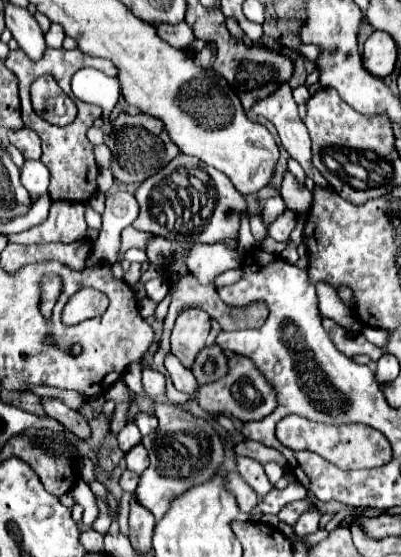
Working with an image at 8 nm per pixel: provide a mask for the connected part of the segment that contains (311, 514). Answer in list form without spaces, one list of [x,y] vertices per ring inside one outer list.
[[[310,509],[308,513],[304,513],[304,515],[300,517],[300,521],[294,525],[294,531],[296,531],[296,535],[300,537],[300,541],[304,541],[306,535],[318,531],[318,521],[320,521],[320,517],[322,517],[322,513],[316,511],[316,509]]]

